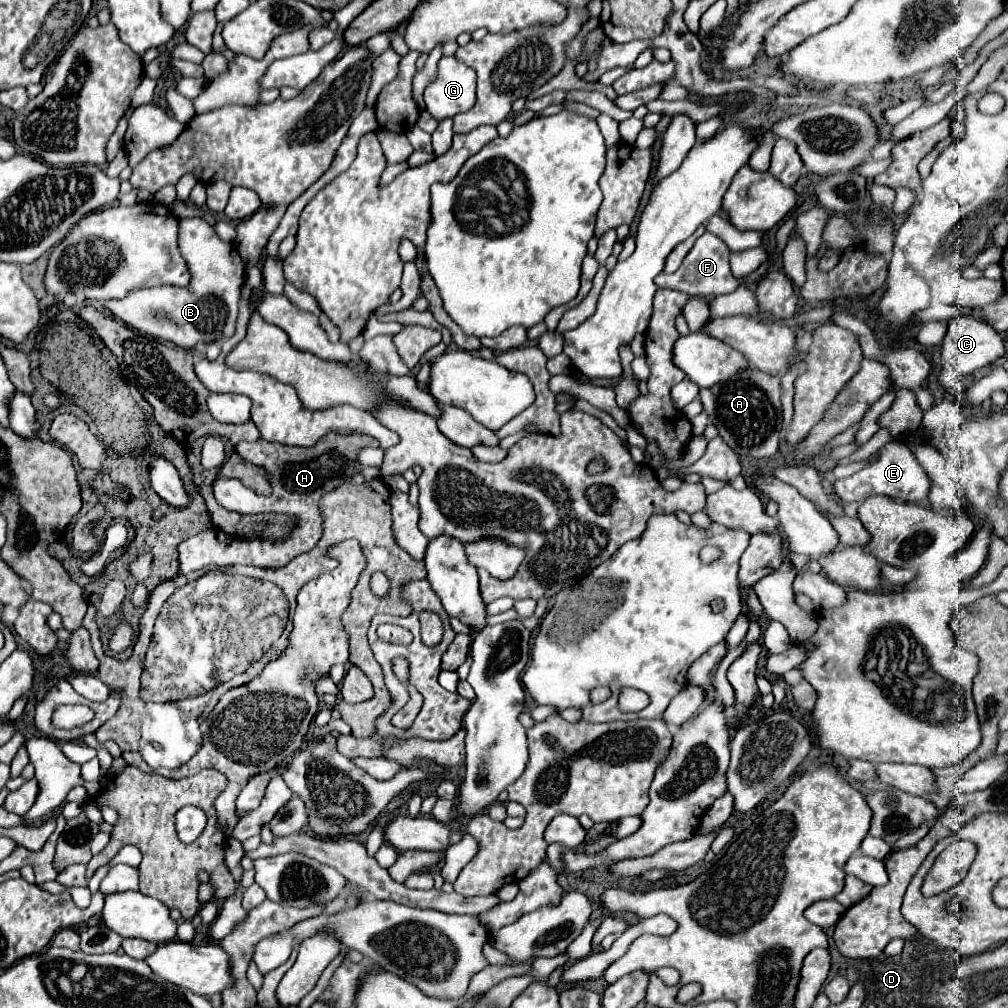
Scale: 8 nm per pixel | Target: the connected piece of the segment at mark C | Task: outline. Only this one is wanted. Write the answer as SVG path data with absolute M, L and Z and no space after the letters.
M955 315L948 320L947 332L941 343L941 359L943 362L959 369L959 376L971 375L975 369L981 369L993 361L997 361L1005 353L1003 337L985 321L979 321L971 315Z

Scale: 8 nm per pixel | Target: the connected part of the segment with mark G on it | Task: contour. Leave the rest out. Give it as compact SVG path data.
M441 57L437 77L425 87L427 111L437 119L453 117L475 101L475 71L455 57Z

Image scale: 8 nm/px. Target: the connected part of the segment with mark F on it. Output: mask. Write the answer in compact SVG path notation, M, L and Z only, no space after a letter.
M705 233L695 241L693 249L683 259L681 267L671 275L659 273L655 279L655 285L665 289L677 289L689 295L723 295L723 293L733 293L739 287L739 281L731 275L729 247L725 245L725 241L713 233Z

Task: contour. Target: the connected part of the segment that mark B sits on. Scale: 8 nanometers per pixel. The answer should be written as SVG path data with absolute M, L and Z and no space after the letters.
M187 217L179 219L179 251L191 273L191 283L187 287L163 285L143 289L123 299L109 299L103 307L129 327L157 339L173 341L183 349L233 337L241 285L245 281L245 263L235 245L221 241L215 229L201 217Z

